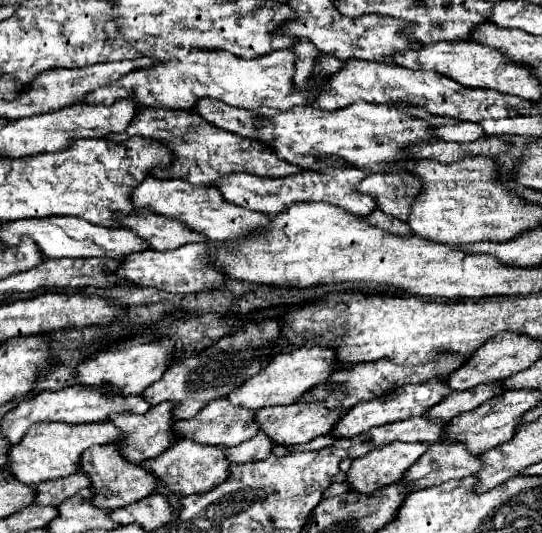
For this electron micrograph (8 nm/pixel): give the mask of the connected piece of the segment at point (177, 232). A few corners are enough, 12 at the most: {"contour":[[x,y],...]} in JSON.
{"contour":[[115,213],[121,227],[167,251],[207,237],[155,213]]}

